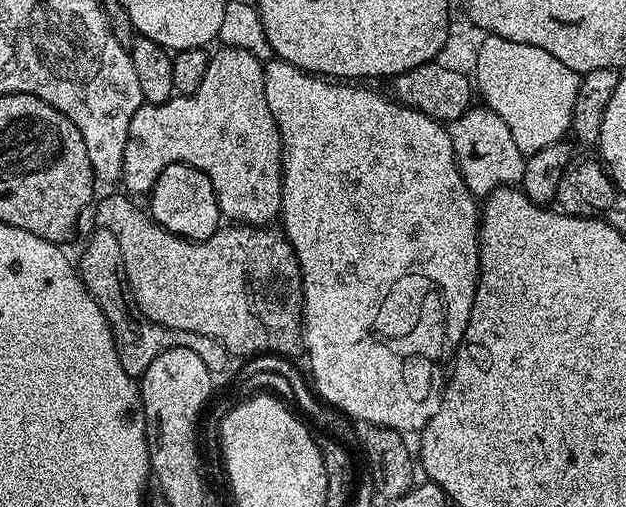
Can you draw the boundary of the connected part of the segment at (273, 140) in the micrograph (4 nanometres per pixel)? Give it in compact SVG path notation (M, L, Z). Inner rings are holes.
M220 47L208 58L208 70L202 75L194 95L174 95L163 105L142 104L130 119L120 181L129 194L151 194L162 171L171 165L192 165L210 179L221 214L229 222L241 225L268 225L280 217L282 199L282 154L280 132L270 107L266 107L264 66L260 57L248 50Z

